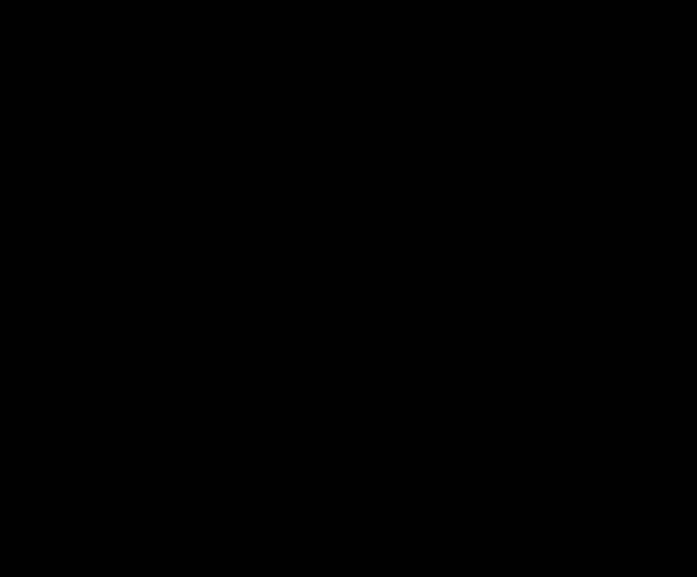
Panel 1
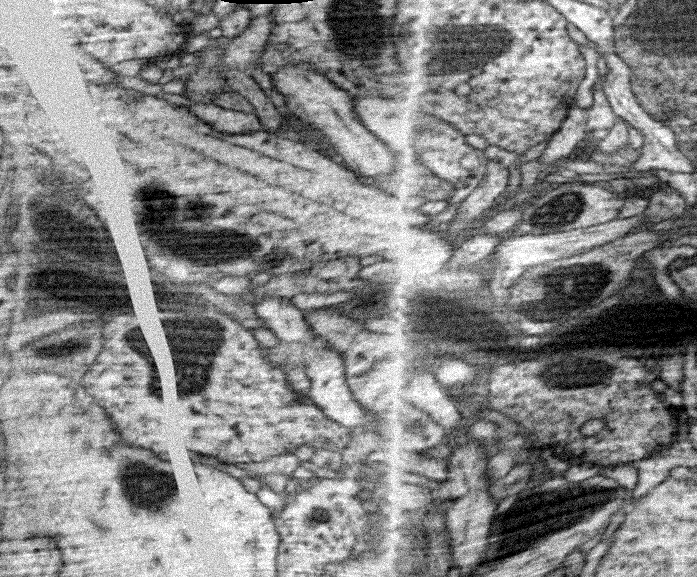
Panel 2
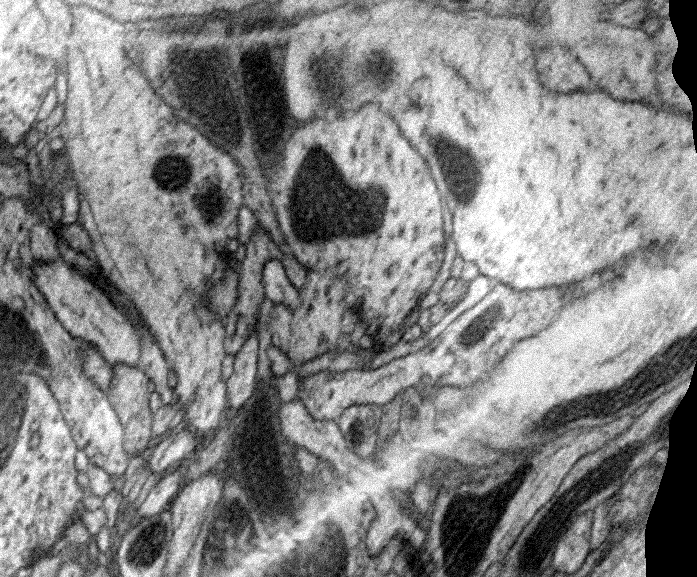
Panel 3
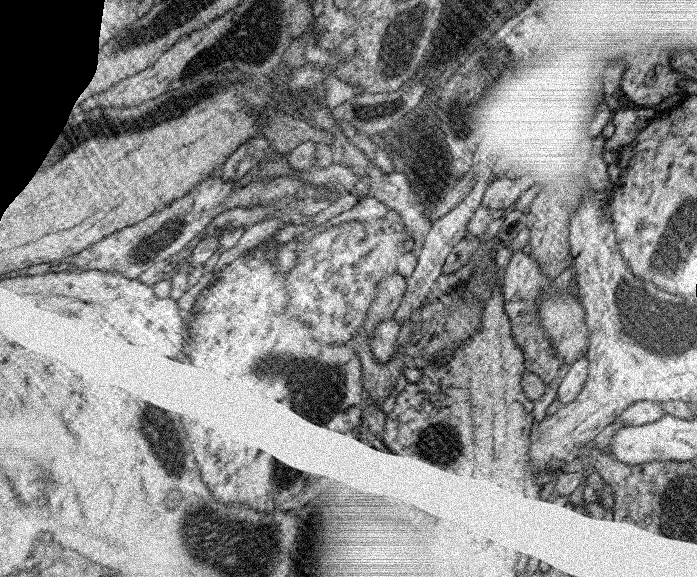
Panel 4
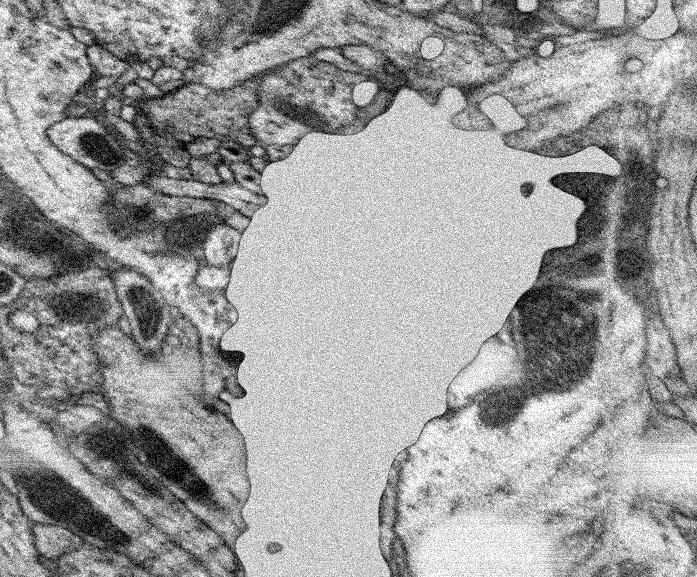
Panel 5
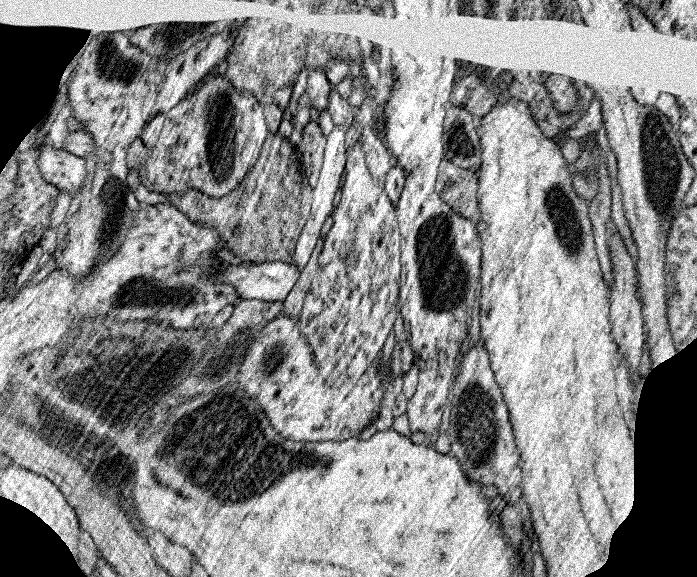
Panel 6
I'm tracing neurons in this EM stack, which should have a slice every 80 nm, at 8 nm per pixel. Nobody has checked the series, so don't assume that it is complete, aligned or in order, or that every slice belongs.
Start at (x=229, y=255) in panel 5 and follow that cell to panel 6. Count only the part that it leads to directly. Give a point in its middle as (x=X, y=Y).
(x=379, y=159)

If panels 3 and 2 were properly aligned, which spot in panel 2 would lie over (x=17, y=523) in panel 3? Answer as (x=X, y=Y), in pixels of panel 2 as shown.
(x=536, y=84)

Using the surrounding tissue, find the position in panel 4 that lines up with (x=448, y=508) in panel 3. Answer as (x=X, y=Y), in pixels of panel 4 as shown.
(x=267, y=57)

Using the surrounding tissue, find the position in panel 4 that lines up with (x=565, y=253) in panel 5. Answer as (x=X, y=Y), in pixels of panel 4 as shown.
(x=322, y=568)

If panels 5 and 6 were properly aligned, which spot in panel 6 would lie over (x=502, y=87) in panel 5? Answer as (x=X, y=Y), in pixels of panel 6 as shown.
(x=80, y=268)

